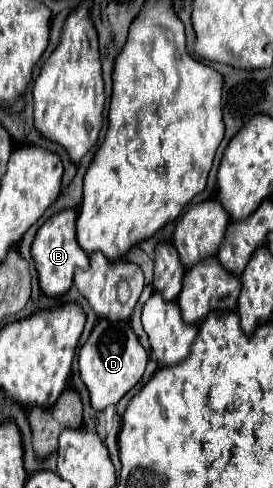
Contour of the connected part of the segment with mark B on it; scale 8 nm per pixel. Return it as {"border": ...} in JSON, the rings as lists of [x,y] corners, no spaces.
{"border":[[[67,208],[63,212],[53,214],[35,234],[35,240],[33,240],[33,246],[31,246],[31,256],[35,260],[35,268],[37,268],[37,274],[39,274],[41,290],[47,296],[65,294],[71,288],[71,284],[73,284],[75,270],[89,266],[87,254],[79,248],[79,244],[75,240],[75,220],[77,220],[77,212]]]}

